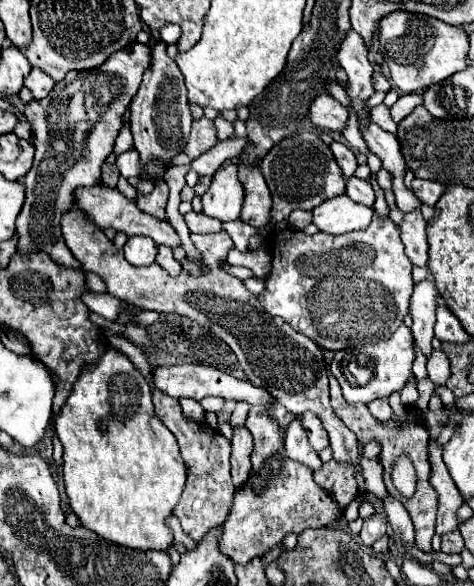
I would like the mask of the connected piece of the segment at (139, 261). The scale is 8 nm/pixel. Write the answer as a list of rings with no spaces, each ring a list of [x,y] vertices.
[[[131,236],[125,246],[125,258],[129,264],[133,266],[149,266],[155,262],[155,252],[157,252],[157,244],[151,238],[145,236]]]

